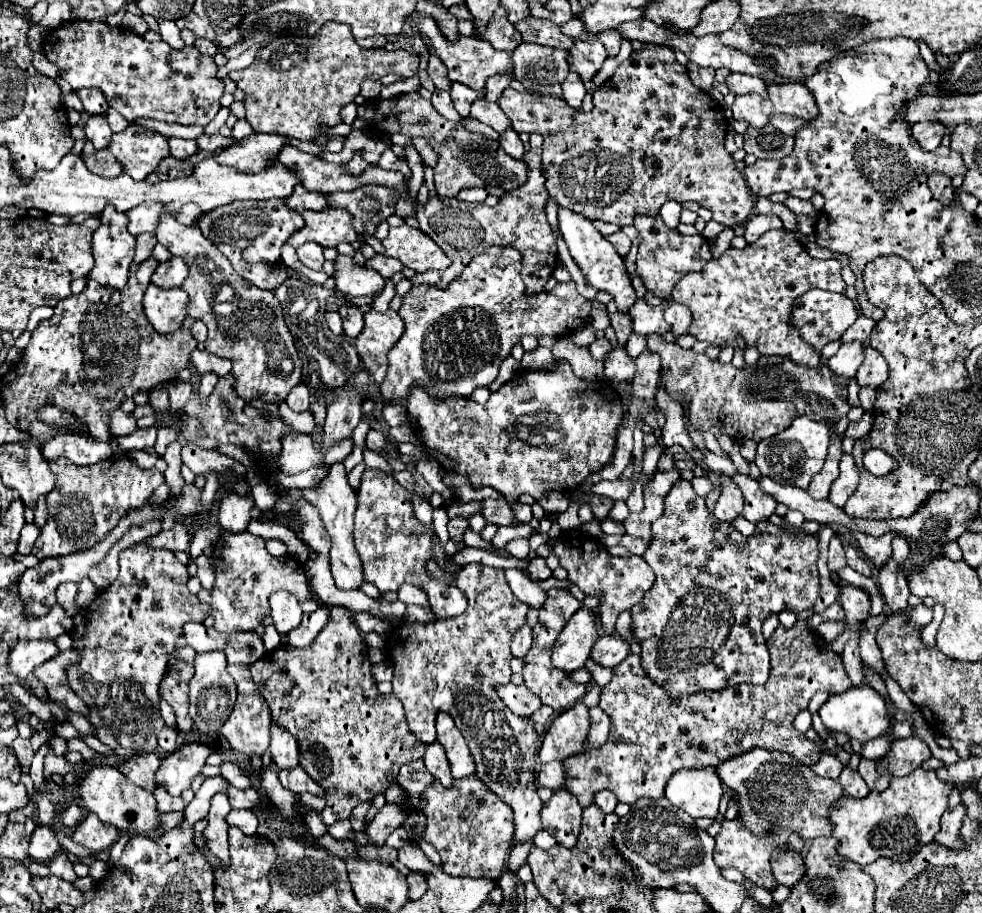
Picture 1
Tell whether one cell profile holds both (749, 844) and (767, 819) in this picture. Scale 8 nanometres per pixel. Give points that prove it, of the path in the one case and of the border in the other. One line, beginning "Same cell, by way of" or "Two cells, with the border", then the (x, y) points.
Two cells, with the border (738, 817), (757, 836), (769, 836), (769, 834), (774, 832), (775, 828), (786, 828), (792, 833)

